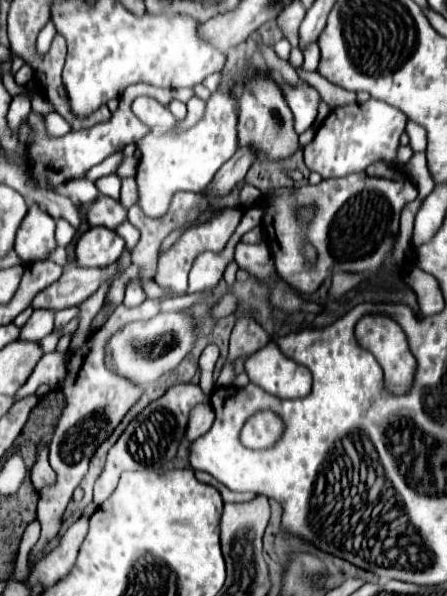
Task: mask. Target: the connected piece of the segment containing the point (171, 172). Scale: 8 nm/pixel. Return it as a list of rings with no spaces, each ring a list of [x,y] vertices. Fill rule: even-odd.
[[[215,91],[207,101],[207,111],[203,119],[183,133],[173,133],[177,121],[171,111],[151,97],[137,97],[133,103],[133,113],[151,127],[137,147],[143,153],[143,163],[137,167],[137,191],[139,207],[147,217],[163,217],[169,209],[169,203],[177,191],[203,193],[213,181],[215,173],[225,161],[237,151],[237,113],[235,97],[229,91]]]

